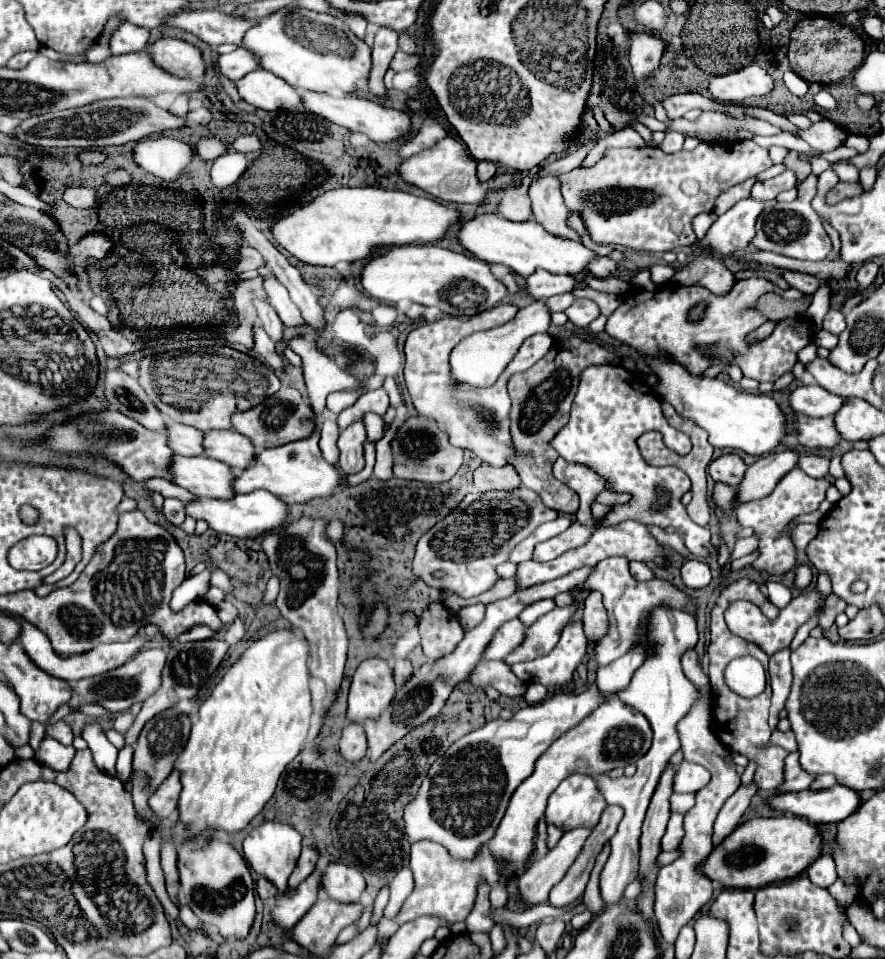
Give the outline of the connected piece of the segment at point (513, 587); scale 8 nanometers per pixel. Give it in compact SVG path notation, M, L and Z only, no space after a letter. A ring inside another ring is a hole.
M510 577L510 579L500 579L498 581L498 587L482 593L482 603L488 605L488 603L494 603L498 599L504 599L504 597L510 597L512 593L518 591L518 581L516 577Z

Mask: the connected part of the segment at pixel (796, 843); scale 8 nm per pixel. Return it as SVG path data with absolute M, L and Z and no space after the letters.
M758 817L738 825L710 855L698 865L698 871L722 887L758 889L774 881L800 875L820 855L820 833L802 817Z

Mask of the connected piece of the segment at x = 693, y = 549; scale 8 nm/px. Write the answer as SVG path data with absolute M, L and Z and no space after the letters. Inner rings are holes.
M594 365L586 367L580 373L580 385L572 403L570 421L558 431L558 435L550 441L550 445L564 459L594 467L600 475L606 477L610 491L632 495L632 499L626 505L616 505L616 509L610 515L600 519L604 525L620 523L624 519L638 519L640 523L654 523L662 529L672 527L676 531L682 531L682 539L692 554L706 558L711 553L711 548L708 547L710 531L706 527L696 525L684 511L684 505L680 503L680 497L690 489L690 477L680 467L674 465L668 467L646 465L636 445L636 439L646 431L662 433L664 445L682 457L688 455L692 449L690 437L668 425L660 409L660 399L652 393L648 385L642 383L640 375L632 377L632 373L626 371L624 367ZM658 487L670 493L670 501L666 505L656 503Z

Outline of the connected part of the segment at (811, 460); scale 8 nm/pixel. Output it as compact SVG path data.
M802 455L798 467L814 477L814 479L822 479L828 475L828 467L830 467L830 459L828 457L820 457L820 455Z

